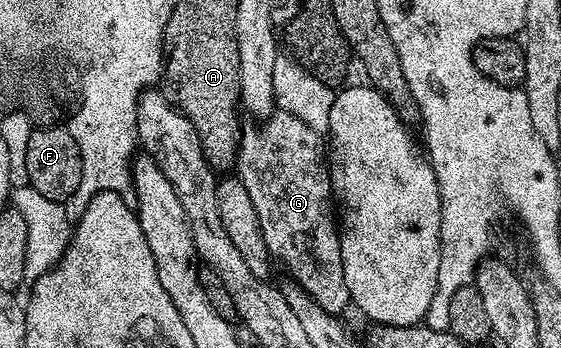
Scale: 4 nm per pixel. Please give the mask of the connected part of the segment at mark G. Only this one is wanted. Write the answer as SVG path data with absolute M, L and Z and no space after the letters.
M277 110L273 115L264 117L260 121L258 128L246 127L243 132L243 146L237 149L237 163L235 165L235 175L245 182L247 186L247 194L251 194L251 203L255 206L255 214L259 216L259 226L263 230L263 242L267 244L267 250L270 257L275 258L293 275L292 283L301 291L310 296L316 304L323 306L323 310L334 314L341 314L345 307L350 307L349 291L345 285L343 278L343 254L341 253L341 234L339 231L339 220L335 215L335 201L333 199L333 187L331 186L331 178L329 177L329 162L327 159L327 144L323 139L322 133L311 130L311 126L307 126L303 122L299 122L299 118L295 118L293 114Z

